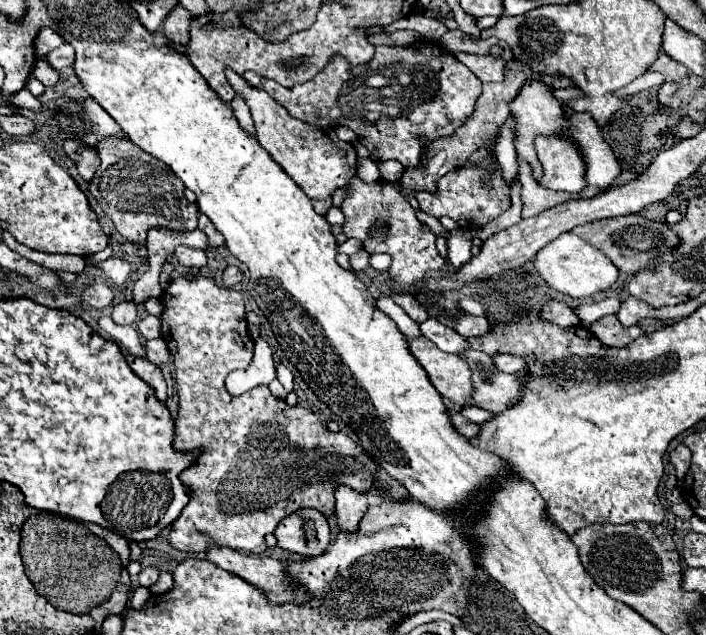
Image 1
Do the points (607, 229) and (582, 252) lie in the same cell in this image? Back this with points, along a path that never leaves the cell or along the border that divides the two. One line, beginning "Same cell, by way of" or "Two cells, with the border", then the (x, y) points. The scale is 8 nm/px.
Two cells, with the border (571, 231), (579, 236), (579, 238), (583, 238), (591, 246), (601, 250), (620, 271)

